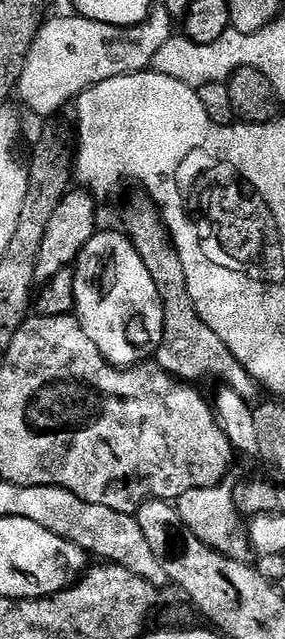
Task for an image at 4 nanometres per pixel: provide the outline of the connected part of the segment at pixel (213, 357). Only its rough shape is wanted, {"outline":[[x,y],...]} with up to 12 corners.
{"outline":[[149,195],[127,201],[120,227],[140,253],[164,329],[158,366],[191,385],[219,379],[240,397],[258,382],[208,329],[184,264]]}

